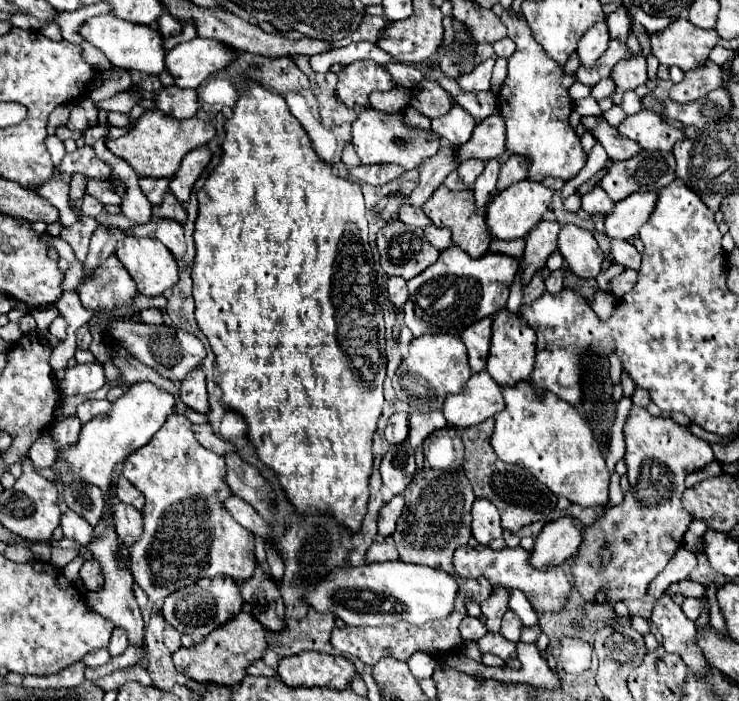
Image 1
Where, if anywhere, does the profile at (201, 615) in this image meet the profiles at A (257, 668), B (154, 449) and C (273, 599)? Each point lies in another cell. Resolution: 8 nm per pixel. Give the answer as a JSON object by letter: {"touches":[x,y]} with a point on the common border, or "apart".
{"A":"apart","B":{"touches":[198,580]},"C":{"touches":[241,594]}}

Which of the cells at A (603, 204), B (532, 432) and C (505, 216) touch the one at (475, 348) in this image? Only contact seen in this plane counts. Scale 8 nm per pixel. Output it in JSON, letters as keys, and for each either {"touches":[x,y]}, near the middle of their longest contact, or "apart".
{"A":"apart","B":"apart","C":"apart"}

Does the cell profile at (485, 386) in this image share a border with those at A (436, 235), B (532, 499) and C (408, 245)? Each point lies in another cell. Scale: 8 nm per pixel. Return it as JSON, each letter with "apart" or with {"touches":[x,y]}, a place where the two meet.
{"A":"apart","B":{"touches":[478,423]},"C":"apart"}

